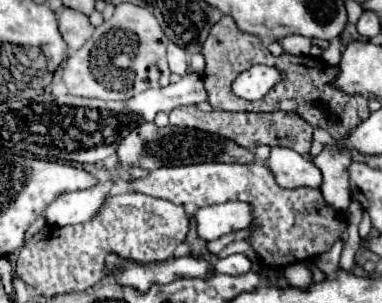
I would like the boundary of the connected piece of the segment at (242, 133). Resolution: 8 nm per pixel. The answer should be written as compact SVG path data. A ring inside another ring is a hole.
M186 105L186 107L176 107L174 111L170 111L170 123L180 125L180 127L202 129L208 133L218 133L222 137L234 139L238 145L248 147L248 149L254 149L258 145L270 145L270 147L282 145L282 147L290 147L298 151L300 155L310 153L312 127L296 113L284 113L284 111L276 111L276 113L230 113L230 111L204 113L196 105Z

